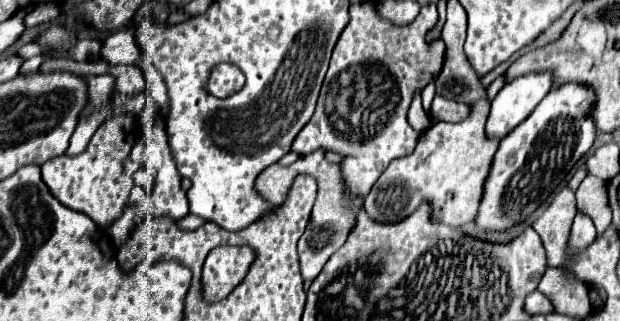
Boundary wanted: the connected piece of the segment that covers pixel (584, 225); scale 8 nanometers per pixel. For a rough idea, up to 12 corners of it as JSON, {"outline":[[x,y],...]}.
{"outline":[[577,213],[569,247],[581,251],[595,239],[593,221]]}

